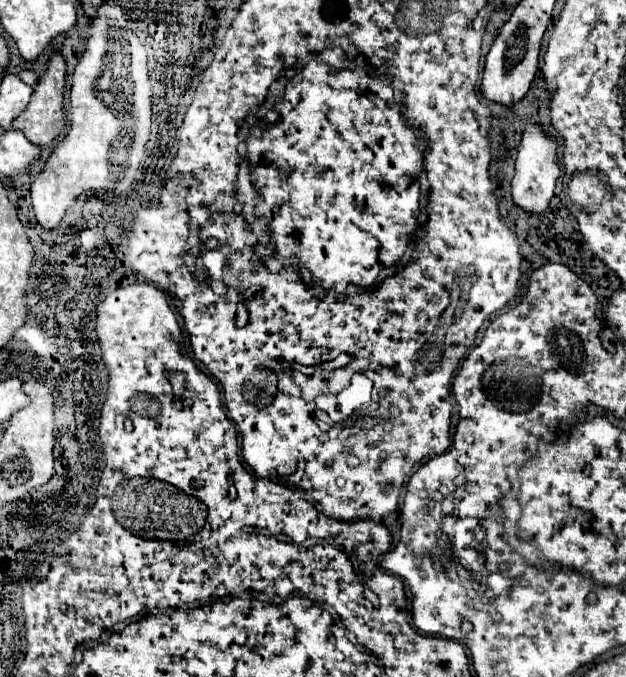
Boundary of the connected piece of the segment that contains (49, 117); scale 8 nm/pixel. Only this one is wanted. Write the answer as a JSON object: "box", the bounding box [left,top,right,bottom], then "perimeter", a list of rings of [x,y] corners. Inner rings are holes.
{"box":[12,53,66,147],"perimeter":[[[54,53],[50,59],[50,65],[46,69],[46,75],[42,75],[38,79],[38,85],[34,87],[34,101],[30,101],[26,111],[20,113],[12,123],[14,129],[22,131],[26,135],[26,139],[38,147],[50,145],[66,125],[66,115],[64,115],[64,91],[66,91],[66,87],[64,87],[64,81],[66,81],[64,57],[60,53]]]}

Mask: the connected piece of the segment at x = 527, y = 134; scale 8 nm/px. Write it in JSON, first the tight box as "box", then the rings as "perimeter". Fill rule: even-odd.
{"box":[512,123,560,213],"perimeter":[[[528,123],[522,135],[522,143],[516,157],[516,175],[512,179],[512,201],[518,209],[526,213],[544,213],[548,209],[550,199],[554,197],[554,185],[560,175],[558,159],[556,159],[558,143],[544,135],[538,123]]]}

